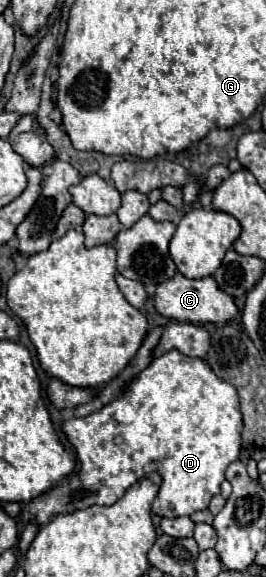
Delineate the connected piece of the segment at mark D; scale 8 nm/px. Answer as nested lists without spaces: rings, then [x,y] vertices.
[[[170,350],[164,356],[154,358],[118,400],[112,400],[90,416],[66,420],[62,432],[74,446],[80,468],[46,494],[24,504],[20,512],[22,524],[44,526],[58,514],[70,514],[72,510],[90,506],[112,506],[136,480],[152,472],[158,472],[162,478],[158,496],[152,504],[152,514],[160,518],[180,518],[206,510],[210,498],[220,492],[224,470],[230,462],[238,460],[242,414],[236,390],[228,382],[218,380],[206,360],[188,358],[178,350]]]

